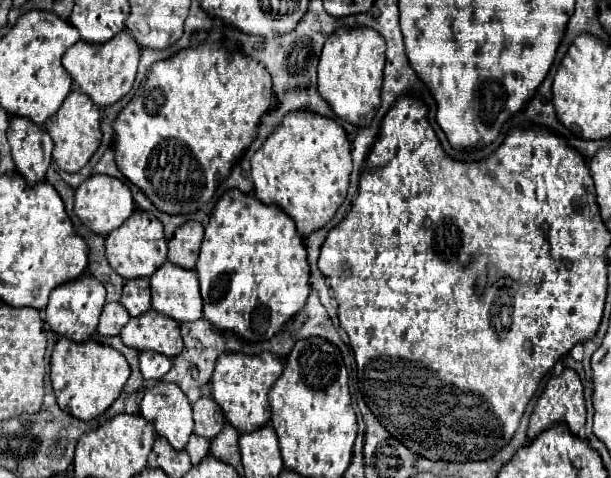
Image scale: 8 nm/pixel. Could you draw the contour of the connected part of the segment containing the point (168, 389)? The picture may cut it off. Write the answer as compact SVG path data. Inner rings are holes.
M159 382L147 390L141 402L141 416L155 426L155 432L169 440L175 450L187 446L193 434L193 414L187 396L171 382Z

